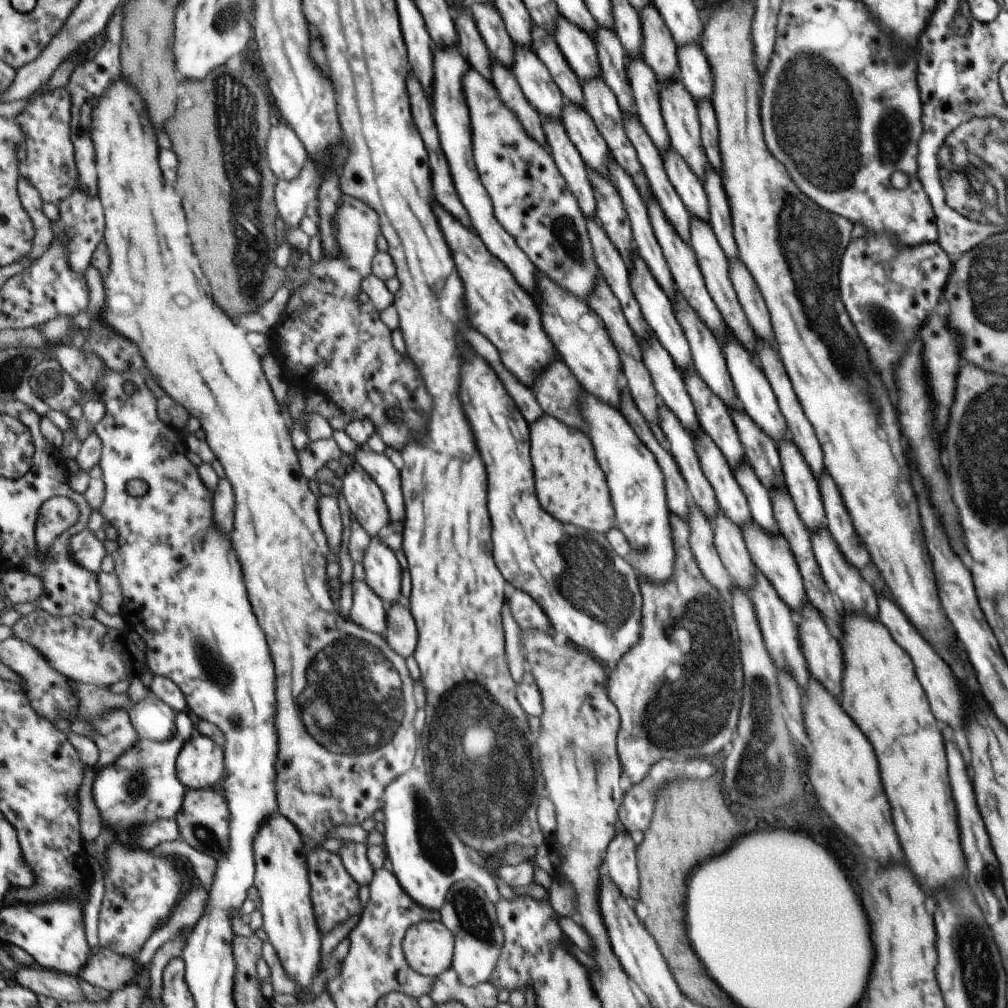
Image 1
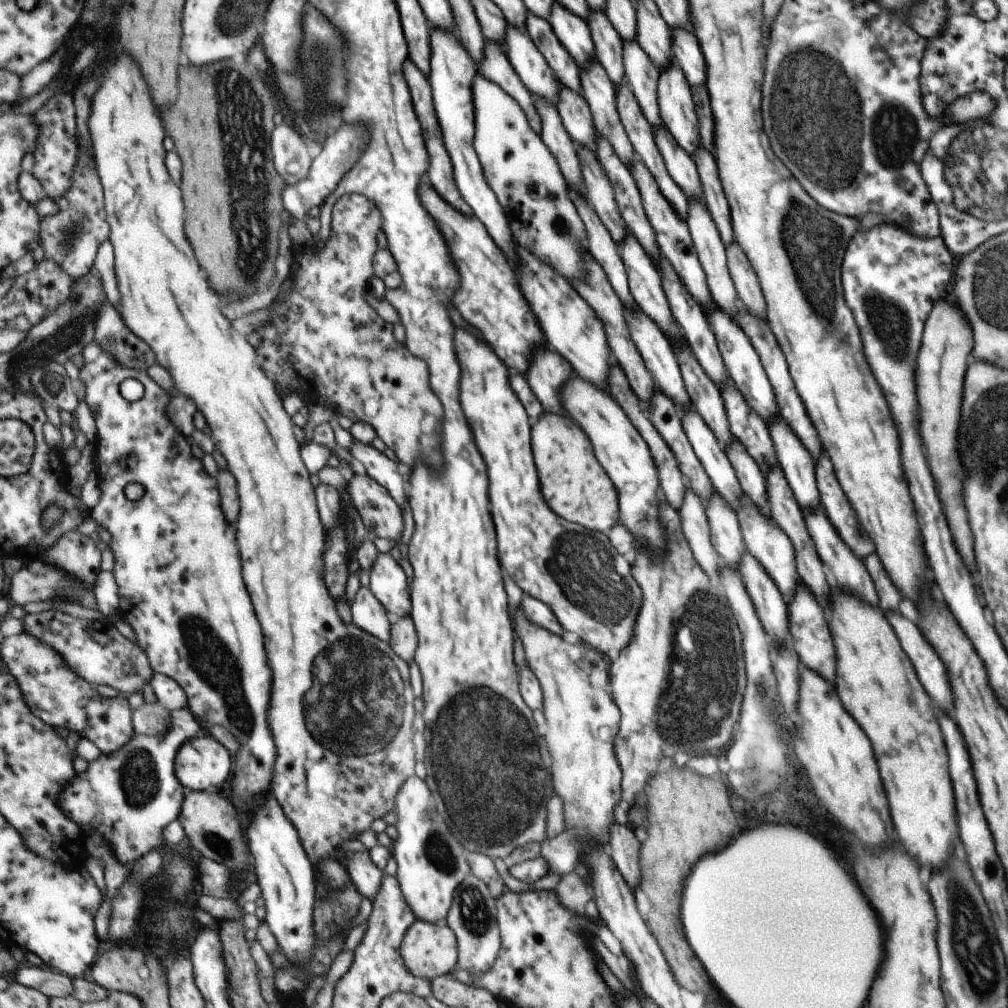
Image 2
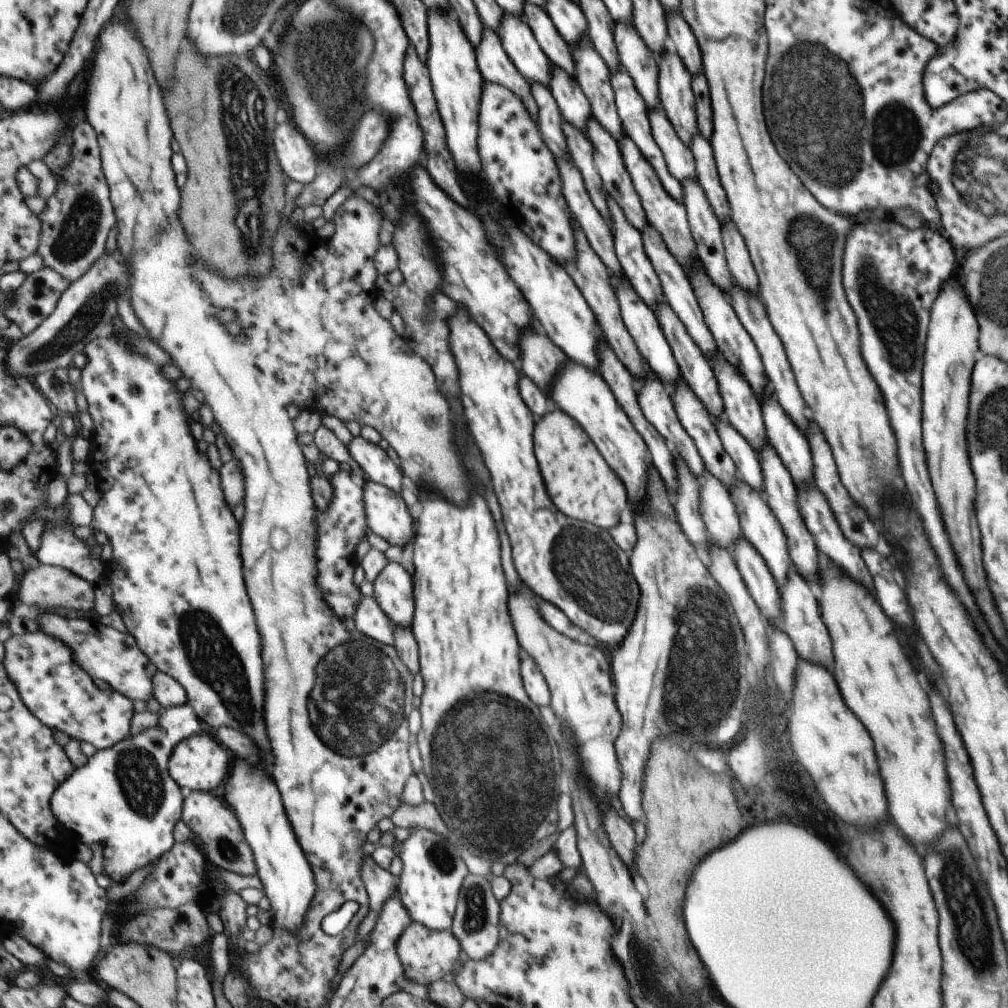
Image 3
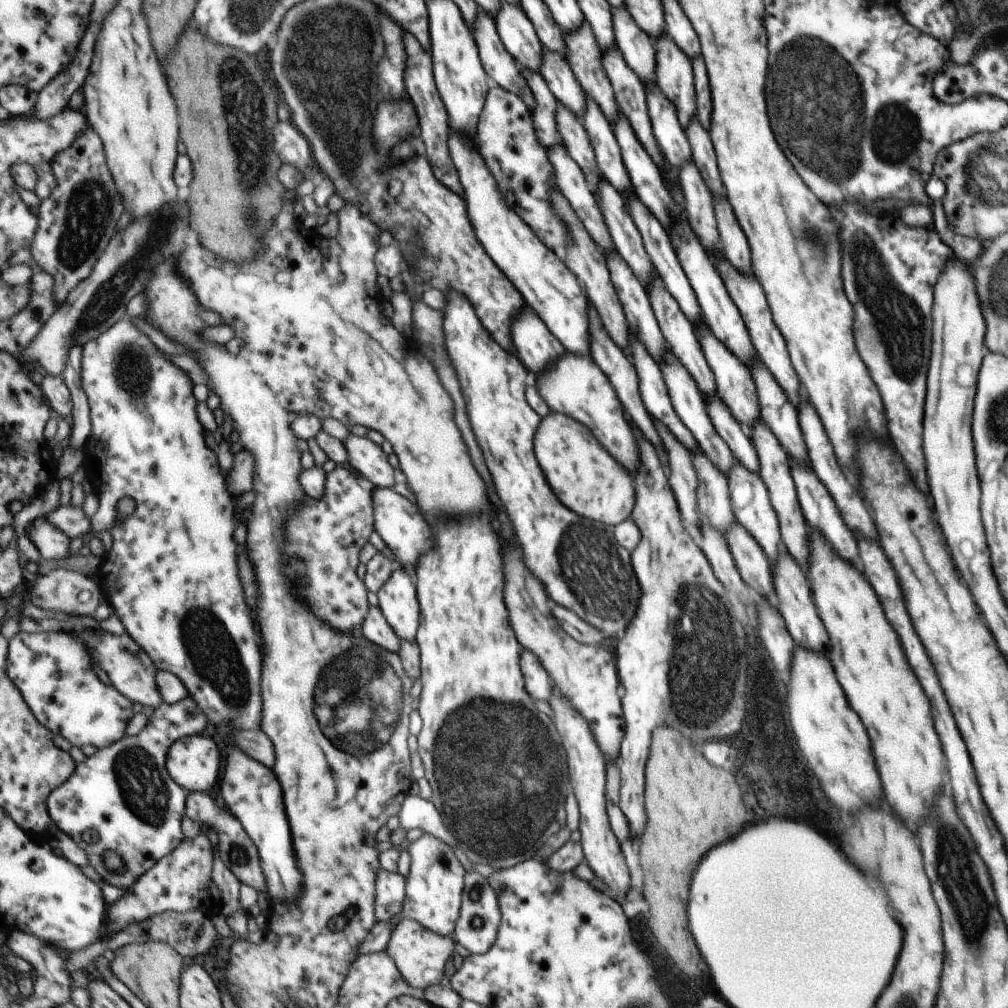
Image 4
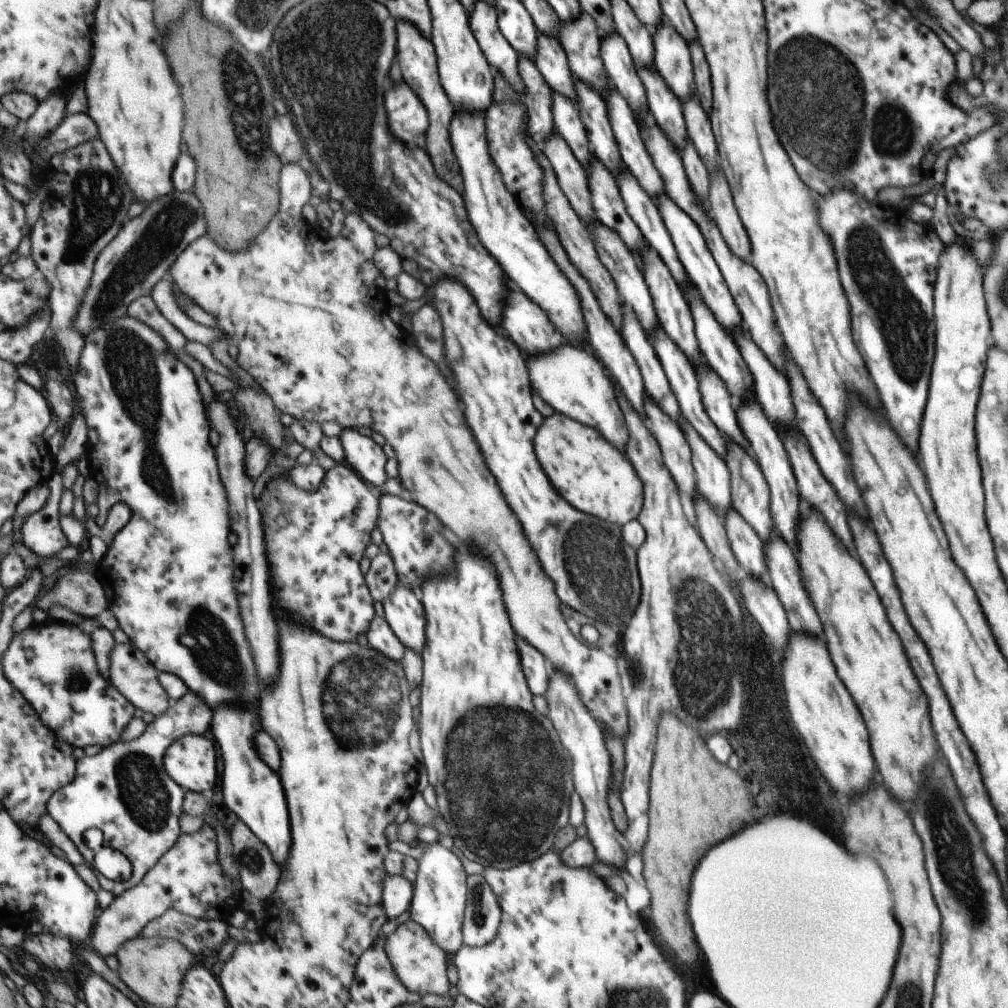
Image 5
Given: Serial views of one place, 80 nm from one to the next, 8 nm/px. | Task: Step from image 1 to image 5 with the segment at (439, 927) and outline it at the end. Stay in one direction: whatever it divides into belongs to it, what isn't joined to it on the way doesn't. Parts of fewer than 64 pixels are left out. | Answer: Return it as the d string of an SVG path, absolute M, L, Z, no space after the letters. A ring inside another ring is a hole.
M408 920L399 925L399 928L391 936L388 936L386 950L401 982L404 982L410 991L423 997L426 994L453 994L454 986L449 982L449 976L447 976L447 968L449 968L447 953L440 947L440 944L435 942L429 931L418 922Z

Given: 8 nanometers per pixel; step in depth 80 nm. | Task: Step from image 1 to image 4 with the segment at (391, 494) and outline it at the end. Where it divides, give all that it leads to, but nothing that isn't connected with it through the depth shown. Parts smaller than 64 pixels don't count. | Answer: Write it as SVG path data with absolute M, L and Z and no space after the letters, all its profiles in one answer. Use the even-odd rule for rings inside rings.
M351 433L343 443L348 450L350 466L361 476L383 488L395 484L395 470L389 464L389 456L376 442Z

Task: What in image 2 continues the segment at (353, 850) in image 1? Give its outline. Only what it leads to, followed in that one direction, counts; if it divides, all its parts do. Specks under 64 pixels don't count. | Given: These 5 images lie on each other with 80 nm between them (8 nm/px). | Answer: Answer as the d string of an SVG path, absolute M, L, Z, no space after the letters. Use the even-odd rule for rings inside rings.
M357 851L350 855L347 870L351 882L373 902L382 891L387 875L373 862L370 851Z

